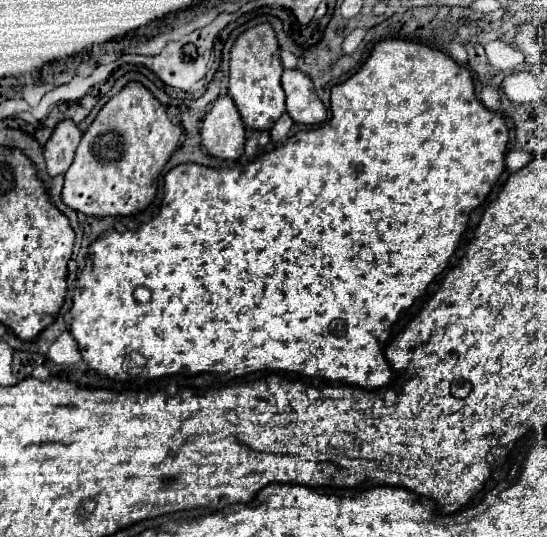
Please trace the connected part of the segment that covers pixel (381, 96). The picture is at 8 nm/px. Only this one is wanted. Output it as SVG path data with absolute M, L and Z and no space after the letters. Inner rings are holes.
M384 40L384 42L378 42L368 60L364 62L364 66L354 74L350 76L346 82L342 84L336 84L332 86L330 90L330 108L332 108L332 118L330 122L322 124L320 128L316 130L302 130L302 132L296 132L294 136L288 138L286 144L258 156L256 160L244 164L244 166L232 166L232 168L208 168L208 166L202 166L202 164L178 164L174 166L166 176L164 176L164 198L162 198L162 206L160 206L160 212L158 216L154 216L150 222L142 224L138 230L134 232L112 232L112 234L106 234L106 236L100 236L98 240L94 240L90 246L88 246L88 256L86 256L86 262L84 262L84 270L78 278L78 290L74 292L74 304L70 308L70 314L72 314L72 320L70 320L70 326L68 326L68 332L76 338L76 344L78 344L78 350L82 354L82 360L88 368L96 370L98 374L102 376L108 376L108 378L126 378L124 370L122 370L122 364L124 364L124 358L132 352L140 352L144 358L146 358L146 364L144 364L144 370L142 370L142 376L144 378L154 378L154 380L146 380L144 386L136 388L140 392L156 392L158 388L160 390L168 390L170 392L170 376L168 374L198 374L202 376L200 372L208 372L208 374L216 374L216 376L222 376L226 380L232 380L232 378L240 378L240 376L246 376L246 374L254 374L254 372L296 372L300 376L306 376L307 378L324 378L326 380L340 380L340 383L350 382L352 387L354 384L359 385L360 388L368 388L368 391L377 390L379 386L387 387L388 382L397 379L398 372L392 372L392 368L388 366L386 358L384 358L384 352L382 352L382 344L386 344L390 332L392 332L392 324L398 320L400 312L410 308L414 304L416 298L420 298L424 292L426 292L426 286L434 280L436 274L440 274L450 256L454 254L454 248L458 246L460 242L460 234L464 234L466 230L466 224L468 224L468 212L470 208L476 208L484 202L484 198L488 196L488 192L492 190L492 186L496 184L498 176L502 174L504 170L504 156L506 156L506 144L508 144L508 126L504 122L504 118L492 110L486 110L482 106L482 102L476 98L474 94L474 82L472 82L472 76L470 72L464 68L464 66L458 66L450 56L438 52L438 50L432 50L432 48L426 48L426 46L420 46L420 44L412 44L412 42L406 42L406 40ZM136 286L146 286L152 290L152 298L148 300L146 306L140 306L134 302L132 298L132 292Z

